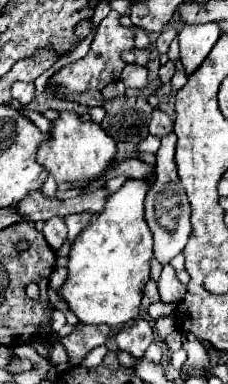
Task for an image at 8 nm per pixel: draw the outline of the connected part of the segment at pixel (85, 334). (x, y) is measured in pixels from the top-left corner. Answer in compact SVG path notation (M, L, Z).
M87 325L85 329L75 331L75 333L71 333L69 337L53 339L53 341L63 343L63 347L67 349L69 359L73 361L73 365L79 365L79 363L83 361L83 357L85 357L91 349L95 349L95 347L99 347L99 345L105 343L107 335L109 335L107 325L105 325L105 327L101 327L101 325Z

